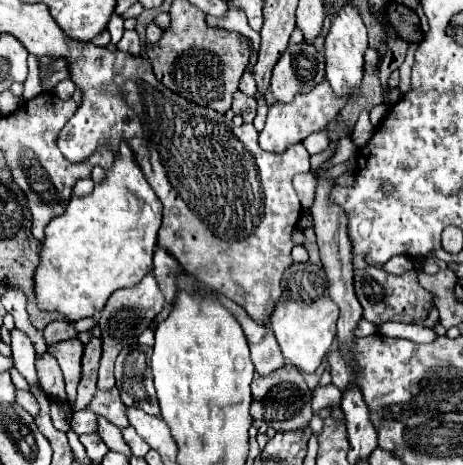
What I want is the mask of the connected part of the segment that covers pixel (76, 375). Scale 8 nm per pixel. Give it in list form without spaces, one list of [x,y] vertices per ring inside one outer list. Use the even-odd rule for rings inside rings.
[[[64,340],[64,342],[56,342],[48,346],[48,352],[54,354],[54,358],[58,360],[62,372],[64,372],[64,380],[66,380],[66,394],[68,394],[68,406],[74,412],[74,402],[76,402],[76,386],[80,380],[80,362],[82,362],[82,342],[80,340]]]

